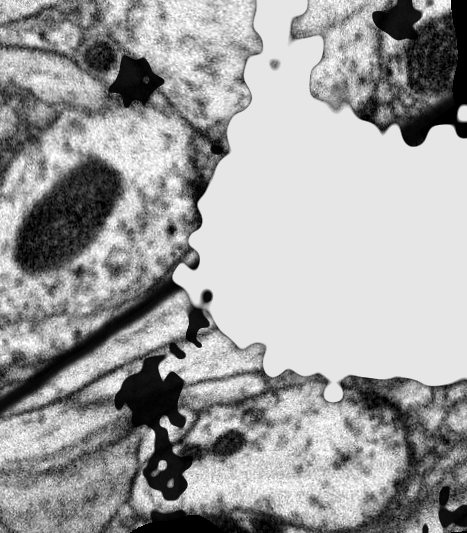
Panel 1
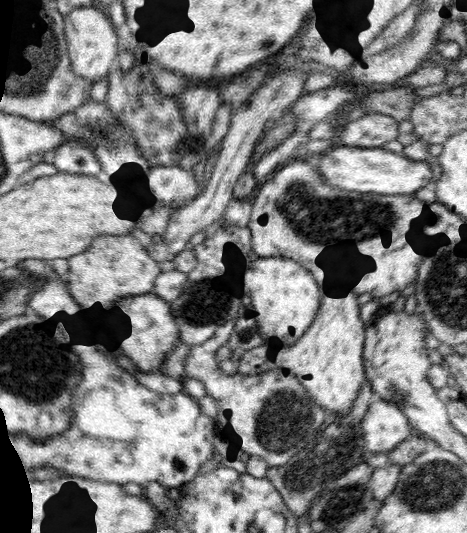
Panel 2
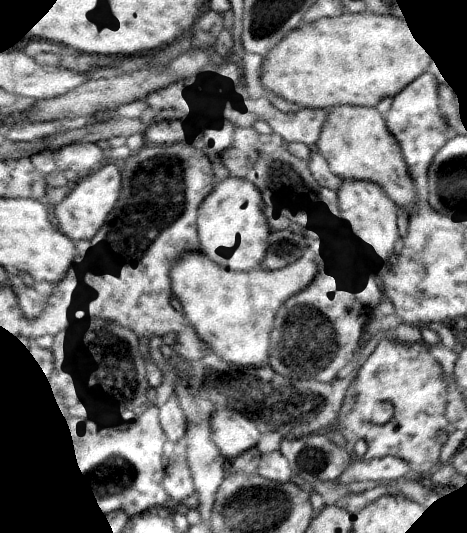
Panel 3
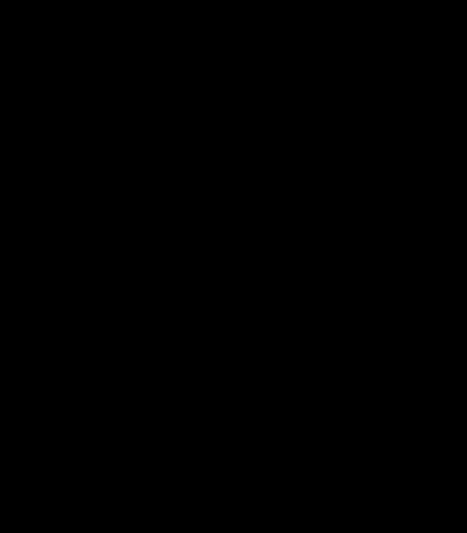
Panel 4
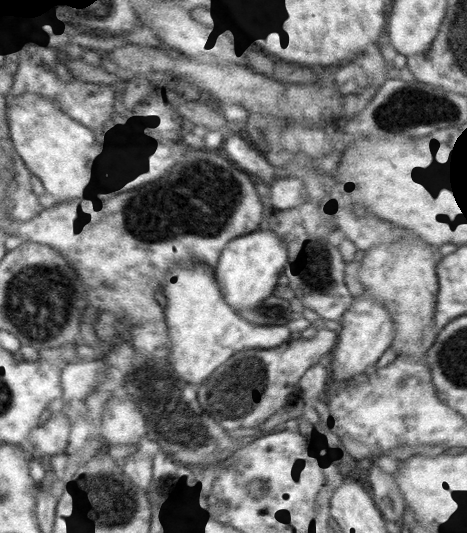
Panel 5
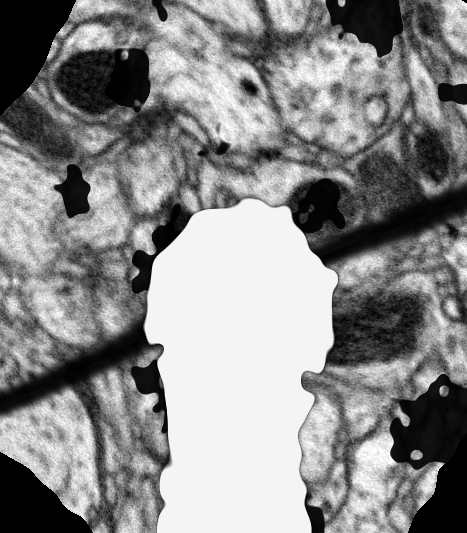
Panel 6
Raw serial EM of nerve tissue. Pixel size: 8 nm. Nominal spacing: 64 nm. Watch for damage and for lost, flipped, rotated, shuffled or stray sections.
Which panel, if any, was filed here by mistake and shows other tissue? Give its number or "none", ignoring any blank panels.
1

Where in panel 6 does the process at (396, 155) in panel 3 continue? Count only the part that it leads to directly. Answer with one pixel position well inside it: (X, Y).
(96, 213)

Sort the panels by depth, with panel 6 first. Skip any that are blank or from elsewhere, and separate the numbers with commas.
6, 2, 3, 5

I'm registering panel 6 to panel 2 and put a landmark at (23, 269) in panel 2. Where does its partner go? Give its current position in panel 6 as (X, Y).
(44, 154)

